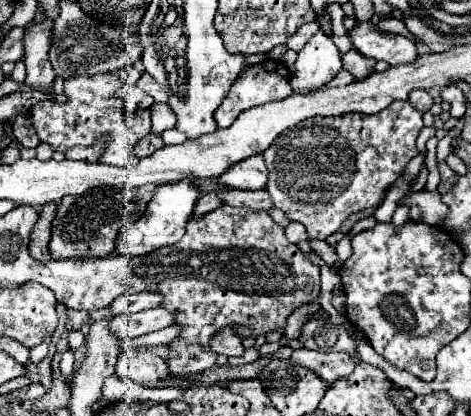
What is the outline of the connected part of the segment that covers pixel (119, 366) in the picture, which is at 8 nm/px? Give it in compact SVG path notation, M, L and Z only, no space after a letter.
M134 347L120 351L116 361L116 373L120 377L132 379L134 383L144 383L144 385L156 385L168 379L170 375L168 365L162 357L158 357L148 349L138 351Z

